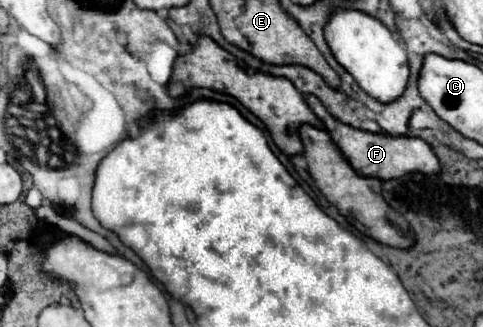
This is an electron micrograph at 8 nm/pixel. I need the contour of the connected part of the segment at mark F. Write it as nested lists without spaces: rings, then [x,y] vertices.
[[[305,95],[305,101],[309,109],[317,115],[317,119],[325,125],[327,133],[331,135],[333,143],[339,147],[343,157],[349,161],[349,165],[359,173],[367,177],[377,177],[377,179],[395,179],[405,173],[421,171],[421,173],[437,173],[439,171],[439,161],[431,149],[429,143],[425,143],[419,137],[405,137],[405,135],[387,135],[387,133],[369,133],[361,131],[355,127],[349,127],[337,119],[333,119],[323,103],[315,95]]]

